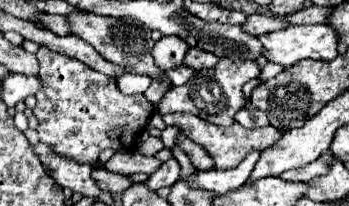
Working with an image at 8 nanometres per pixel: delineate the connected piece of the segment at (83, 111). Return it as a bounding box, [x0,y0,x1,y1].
[34,46,154,164]

